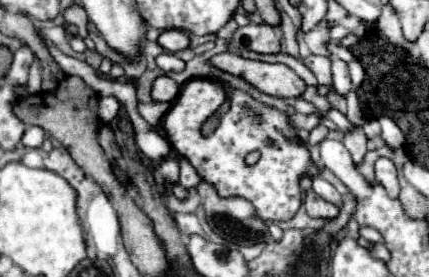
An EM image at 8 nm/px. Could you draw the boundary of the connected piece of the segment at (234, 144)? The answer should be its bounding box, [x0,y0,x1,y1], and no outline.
[163,79,319,221]

